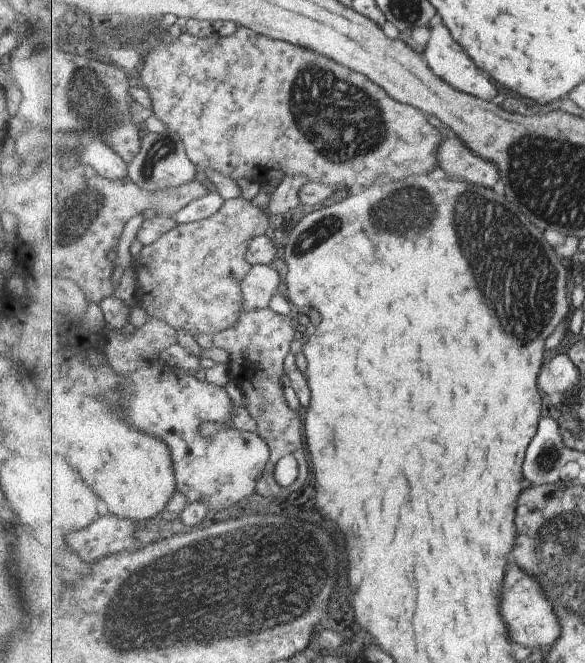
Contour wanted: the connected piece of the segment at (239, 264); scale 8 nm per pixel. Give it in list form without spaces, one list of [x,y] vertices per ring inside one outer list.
[[[238,197],[237,199],[225,201],[223,207],[214,216],[193,223],[179,223],[174,230],[161,236],[154,244],[143,245],[137,257],[131,261],[131,268],[137,273],[135,291],[133,293],[134,305],[139,306],[139,309],[144,310],[144,312],[149,312],[150,319],[161,320],[161,322],[168,323],[175,329],[183,328],[185,331],[193,334],[193,336],[197,336],[199,333],[209,335],[211,333],[225,331],[240,319],[240,312],[245,311],[245,308],[242,306],[241,284],[253,266],[246,260],[249,242],[260,235],[270,234],[271,230],[268,227],[271,220],[273,218],[268,217],[259,208],[255,208],[250,201]]]

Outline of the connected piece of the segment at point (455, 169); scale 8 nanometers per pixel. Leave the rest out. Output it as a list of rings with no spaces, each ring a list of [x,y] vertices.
[[[459,136],[445,138],[437,154],[437,166],[457,181],[470,182],[485,188],[495,188],[500,180],[495,162],[489,162],[469,150]]]

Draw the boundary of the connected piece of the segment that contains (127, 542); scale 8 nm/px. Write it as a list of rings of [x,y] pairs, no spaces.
[[[105,516],[93,522],[89,528],[73,532],[67,540],[87,562],[95,562],[103,556],[137,548],[133,532],[135,522]]]

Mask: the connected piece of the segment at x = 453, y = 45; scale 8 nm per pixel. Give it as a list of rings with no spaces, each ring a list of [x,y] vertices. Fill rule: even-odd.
[[[439,24],[439,26],[429,26],[430,31],[429,40],[423,51],[423,55],[428,59],[429,66],[432,67],[433,72],[448,82],[451,86],[456,87],[457,90],[465,91],[467,94],[480,97],[485,100],[493,100],[497,96],[497,84],[477,68],[477,64],[467,56],[467,52],[463,50],[463,46],[451,36],[451,32]]]

